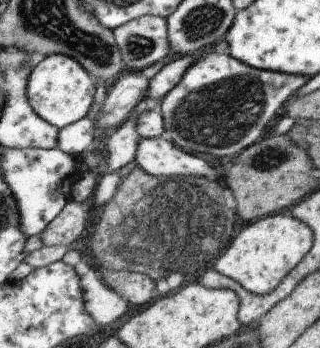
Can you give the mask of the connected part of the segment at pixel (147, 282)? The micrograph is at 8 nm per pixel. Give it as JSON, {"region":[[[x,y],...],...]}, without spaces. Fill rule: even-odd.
{"region":[[[112,270],[105,278],[107,285],[128,297],[131,307],[145,307],[158,297],[155,280],[141,272]]]}

